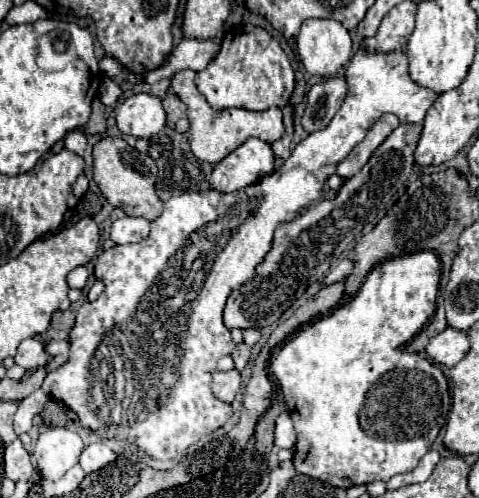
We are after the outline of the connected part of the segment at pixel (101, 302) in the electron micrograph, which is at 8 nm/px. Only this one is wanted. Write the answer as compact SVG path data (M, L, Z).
M357 50L351 58L351 62L347 64L347 70L345 70L345 76L347 76L347 96L339 108L339 112L335 114L335 118L331 120L331 124L325 128L325 130L319 130L315 134L309 134L305 140L301 140L295 150L291 152L291 156L281 164L279 170L275 170L273 174L265 176L261 182L257 184L251 184L239 192L231 192L231 194L223 194L223 192L217 192L217 190L209 190L209 192L187 192L187 194L181 194L181 196L175 196L175 198L169 198L165 202L165 208L161 212L159 218L155 218L151 222L151 234L137 242L137 244L123 244L123 246L113 246L109 250L103 250L97 258L97 264L95 264L95 278L101 278L105 282L105 290L103 294L95 300L95 302L83 302L77 310L77 318L75 318L75 326L71 328L69 332L69 360L59 366L57 370L51 370L45 380L43 380L43 392L52 398L64 412L75 412L77 414L77 421L68 420L66 427L70 430L76 431L81 436L84 436L84 429L86 429L86 439L84 439L85 446L89 444L101 441L105 442L115 454L117 458L121 454L127 456L127 451L133 452L136 450L138 458L143 460L146 464L157 470L170 470L175 464L177 464L183 457L185 457L189 450L198 450L201 446L204 446L211 440L213 430L221 428L233 414L231 410L231 404L223 402L223 400L217 400L211 392L211 374L215 372L217 368L217 360L225 354L231 354L233 348L235 348L235 342L231 340L231 332L227 330L227 326L223 324L223 306L229 298L229 294L243 286L245 282L249 282L253 276L255 276L255 266L263 262L265 254L271 250L271 242L273 242L273 232L277 230L277 226L285 224L285 222L291 222L297 218L297 214L311 206L313 202L317 202L321 198L321 192L323 192L323 186L327 182L327 178L331 174L335 174L335 168L339 162L343 162L347 158L347 154L365 138L365 134L369 132L369 128L387 112L395 114L401 122L413 122L413 124L423 124L423 118L429 110L429 106L435 102L437 94L433 90L427 90L427 88L421 88L419 84L411 82L409 78L409 66L407 66L407 56L405 52L395 52L395 54L373 54L373 56L367 56L363 50Z

